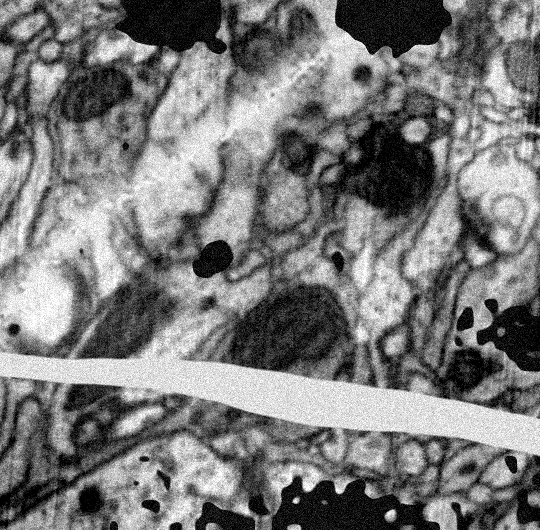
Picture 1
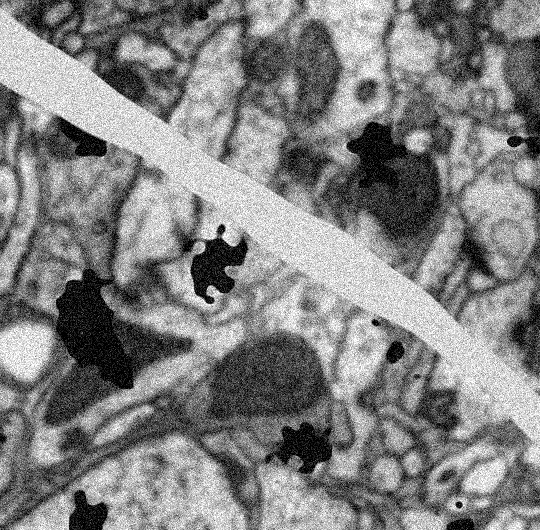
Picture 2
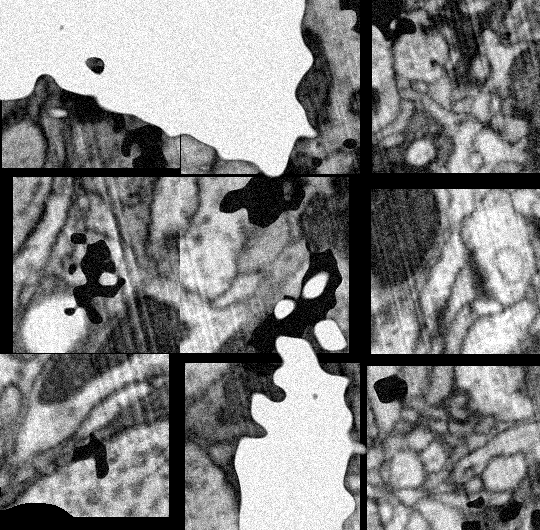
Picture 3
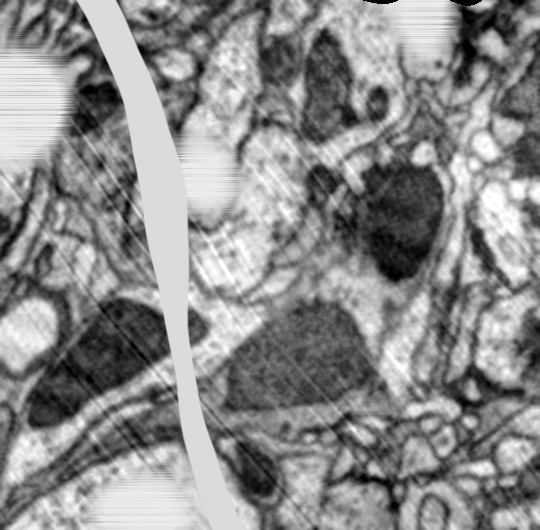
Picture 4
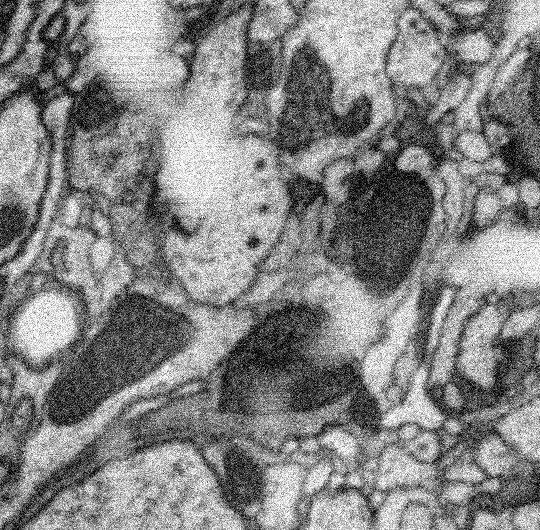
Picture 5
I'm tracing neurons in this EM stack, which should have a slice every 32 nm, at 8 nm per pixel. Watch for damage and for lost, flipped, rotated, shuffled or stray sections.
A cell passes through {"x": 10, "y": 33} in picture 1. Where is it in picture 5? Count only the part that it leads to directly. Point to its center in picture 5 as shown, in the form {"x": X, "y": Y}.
{"x": 56, "y": 29}

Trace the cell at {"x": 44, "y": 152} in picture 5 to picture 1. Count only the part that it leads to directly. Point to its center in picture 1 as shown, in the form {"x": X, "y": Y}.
{"x": 9, "y": 164}

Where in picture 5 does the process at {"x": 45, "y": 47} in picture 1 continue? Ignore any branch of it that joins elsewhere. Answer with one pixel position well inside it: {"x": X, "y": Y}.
{"x": 62, "y": 67}

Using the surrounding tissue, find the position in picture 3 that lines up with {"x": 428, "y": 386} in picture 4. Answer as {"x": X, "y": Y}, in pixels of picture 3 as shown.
{"x": 415, "y": 405}

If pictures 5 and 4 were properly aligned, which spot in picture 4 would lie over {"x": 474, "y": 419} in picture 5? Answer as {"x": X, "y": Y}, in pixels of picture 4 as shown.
{"x": 493, "y": 413}

